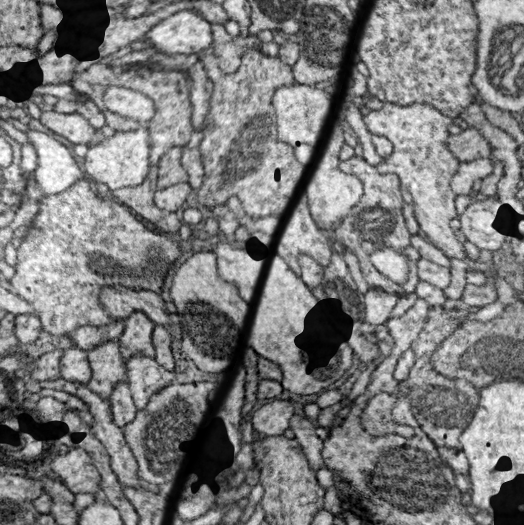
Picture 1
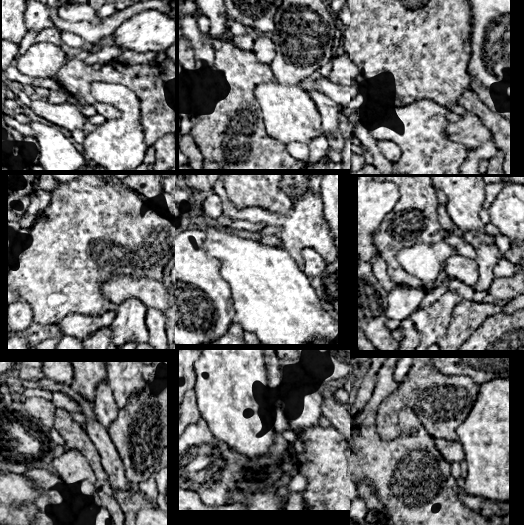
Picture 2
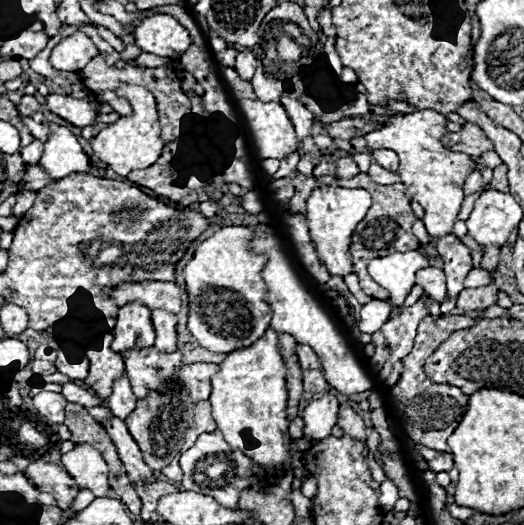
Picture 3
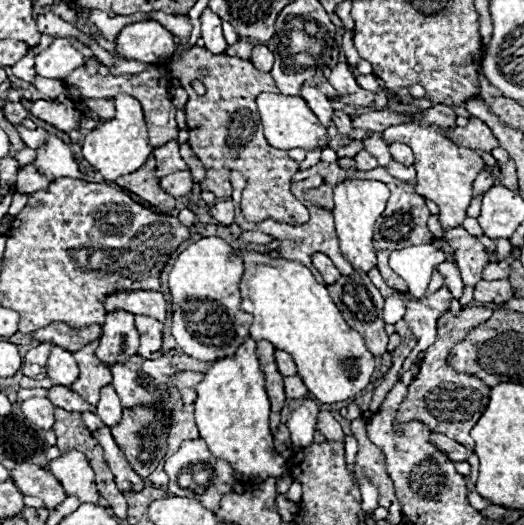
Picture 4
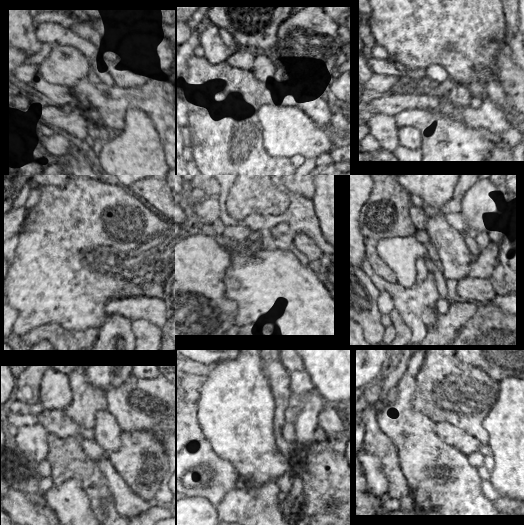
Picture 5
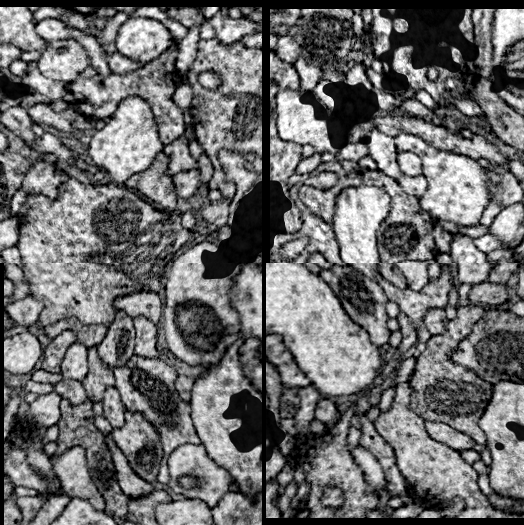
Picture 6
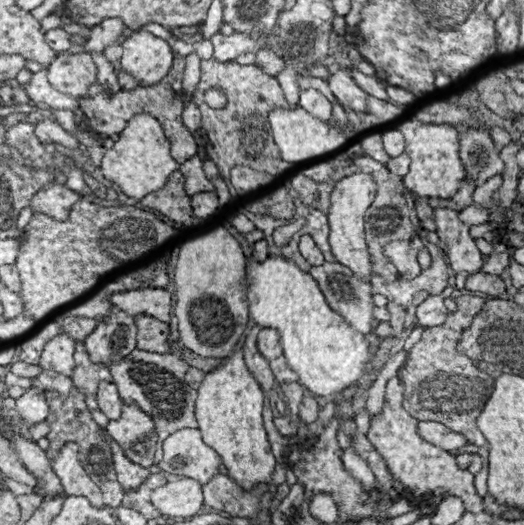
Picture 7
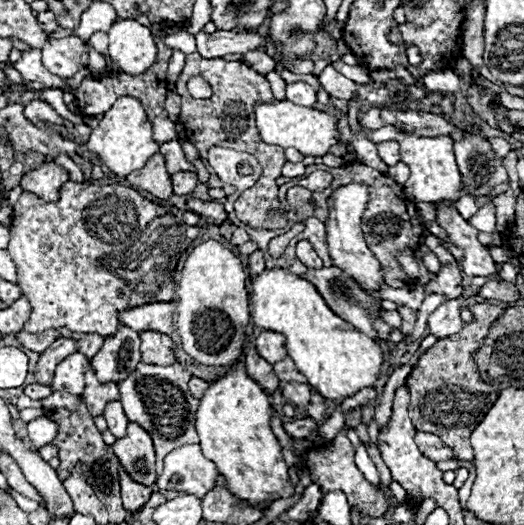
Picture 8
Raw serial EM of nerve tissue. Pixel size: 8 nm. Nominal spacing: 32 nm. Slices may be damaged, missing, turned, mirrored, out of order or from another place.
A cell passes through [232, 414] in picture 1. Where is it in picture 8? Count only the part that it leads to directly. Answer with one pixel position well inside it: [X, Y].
[232, 417]

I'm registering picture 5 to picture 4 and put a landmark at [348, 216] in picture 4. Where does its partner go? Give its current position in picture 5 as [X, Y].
[326, 196]

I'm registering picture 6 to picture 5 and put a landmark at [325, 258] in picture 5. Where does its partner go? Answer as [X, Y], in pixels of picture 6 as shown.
[339, 269]

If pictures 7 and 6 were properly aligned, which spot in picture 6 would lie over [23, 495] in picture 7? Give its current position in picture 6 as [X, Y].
[25, 497]

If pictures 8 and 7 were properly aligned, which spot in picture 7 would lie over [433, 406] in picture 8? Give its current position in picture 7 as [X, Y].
[431, 395]

